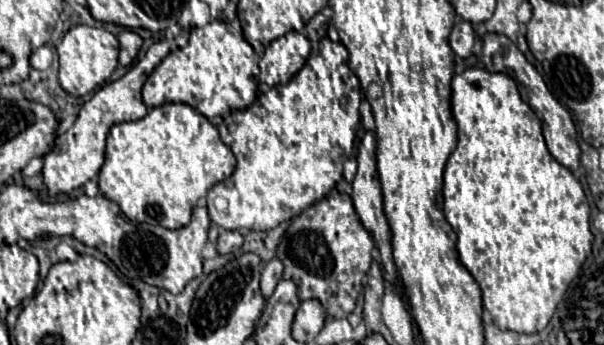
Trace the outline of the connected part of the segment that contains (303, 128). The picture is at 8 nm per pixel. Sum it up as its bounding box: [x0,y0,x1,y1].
[207,38,361,230]

